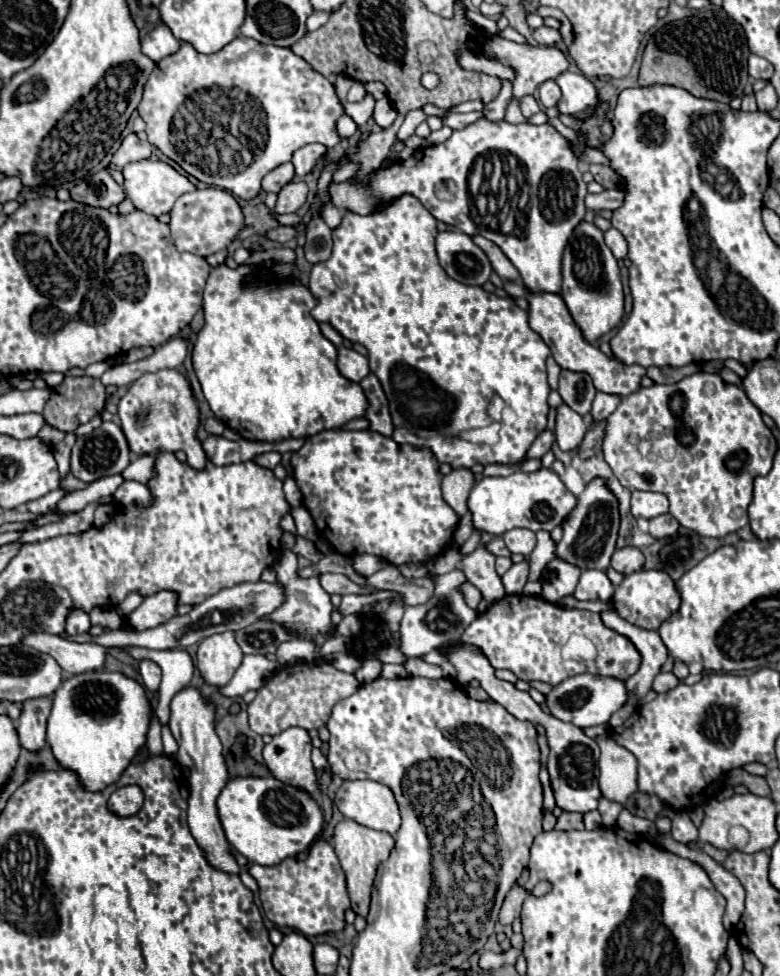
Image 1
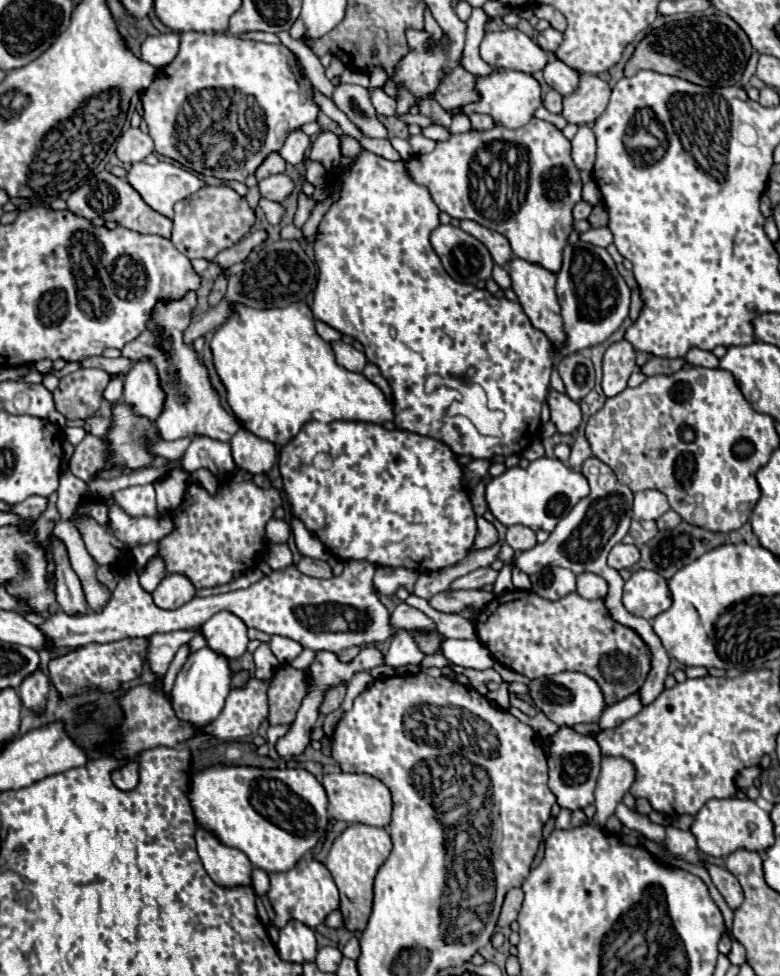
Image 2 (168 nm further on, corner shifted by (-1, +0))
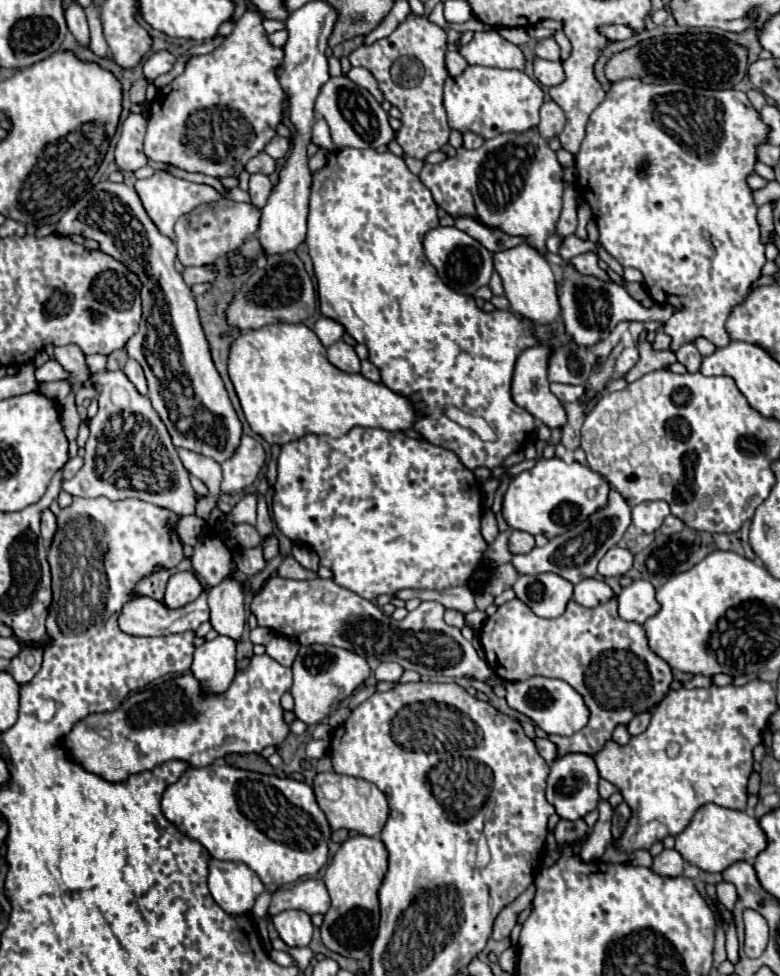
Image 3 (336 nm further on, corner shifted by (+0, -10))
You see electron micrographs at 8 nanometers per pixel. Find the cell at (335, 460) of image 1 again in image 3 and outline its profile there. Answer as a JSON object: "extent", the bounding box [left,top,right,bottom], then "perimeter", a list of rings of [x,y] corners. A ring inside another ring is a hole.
{"extent":[272,428,488,600],"perimeter":[[[352,428],[342,438],[330,438],[330,436],[318,436],[318,434],[306,434],[304,438],[284,444],[278,456],[278,474],[274,482],[274,498],[272,498],[272,516],[280,532],[290,538],[294,544],[310,546],[318,558],[320,564],[332,570],[332,580],[356,592],[358,596],[366,600],[374,600],[380,594],[396,594],[404,588],[418,588],[418,590],[446,590],[452,586],[468,586],[472,590],[478,590],[478,582],[474,582],[474,574],[482,570],[484,566],[484,550],[488,548],[486,540],[480,532],[480,516],[482,516],[482,488],[476,480],[472,470],[466,470],[466,466],[460,462],[460,458],[440,446],[434,446],[426,440],[414,440],[406,436],[404,432],[388,432],[380,428]]]}

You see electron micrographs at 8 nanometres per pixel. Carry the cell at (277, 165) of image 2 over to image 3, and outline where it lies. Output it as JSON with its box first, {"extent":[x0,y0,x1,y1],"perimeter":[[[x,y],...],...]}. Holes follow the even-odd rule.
{"extent":[246,152,276,174],"perimeter":[[[260,152],[256,154],[252,160],[248,160],[246,164],[246,172],[254,174],[254,172],[260,172],[260,174],[272,174],[276,170],[276,162],[272,156],[268,156],[266,152]]]}

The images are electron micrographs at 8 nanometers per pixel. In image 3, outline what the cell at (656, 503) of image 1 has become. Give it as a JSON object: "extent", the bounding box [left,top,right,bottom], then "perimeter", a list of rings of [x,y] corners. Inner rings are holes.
{"extent":[632,502,670,534],"perimeter":[[[642,502],[632,508],[632,524],[646,534],[652,534],[660,528],[664,518],[670,514],[666,502]]]}

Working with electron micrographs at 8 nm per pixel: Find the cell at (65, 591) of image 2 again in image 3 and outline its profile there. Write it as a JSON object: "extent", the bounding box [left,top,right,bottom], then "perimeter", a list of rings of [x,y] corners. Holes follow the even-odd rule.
{"extent":[40,508,56,548],"perimeter":[[[46,508],[46,510],[42,512],[40,520],[42,520],[42,538],[44,538],[46,548],[48,548],[48,546],[52,544],[52,536],[54,536],[54,532],[56,532],[56,516],[52,514],[50,508]]]}

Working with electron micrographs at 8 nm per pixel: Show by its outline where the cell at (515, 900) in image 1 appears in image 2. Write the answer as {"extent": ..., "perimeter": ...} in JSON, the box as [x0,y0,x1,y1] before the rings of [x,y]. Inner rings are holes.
{"extent":[499,888,523,928],"perimeter":[[[513,888],[507,892],[505,896],[505,902],[503,902],[503,908],[501,908],[501,916],[499,916],[499,926],[505,928],[509,926],[513,920],[517,920],[517,914],[521,910],[521,904],[523,904],[523,892],[521,888]]]}

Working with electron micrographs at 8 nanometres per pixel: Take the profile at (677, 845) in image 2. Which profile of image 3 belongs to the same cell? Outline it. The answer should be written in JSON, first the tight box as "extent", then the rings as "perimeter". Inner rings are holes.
{"extent":[650,850,684,876],"perimeter":[[[662,850],[654,860],[650,870],[658,876],[680,876],[684,858],[676,850]]]}

